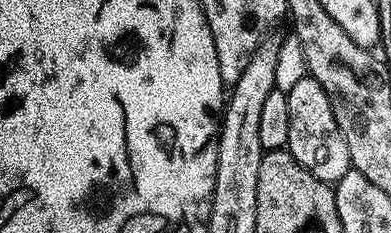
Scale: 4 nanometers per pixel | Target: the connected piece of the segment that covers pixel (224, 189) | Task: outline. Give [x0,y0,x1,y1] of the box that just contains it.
[213,31,285,208]

